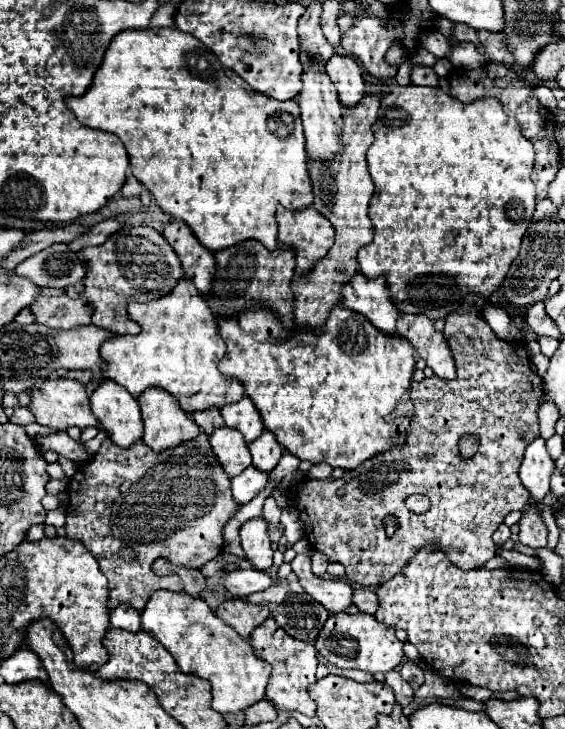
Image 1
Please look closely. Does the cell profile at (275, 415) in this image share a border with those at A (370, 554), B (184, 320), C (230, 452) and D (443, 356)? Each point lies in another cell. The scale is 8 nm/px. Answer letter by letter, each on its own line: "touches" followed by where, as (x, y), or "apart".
A: touches (383, 451)
B: touches (223, 357)
C: apart
D: touches (409, 342)

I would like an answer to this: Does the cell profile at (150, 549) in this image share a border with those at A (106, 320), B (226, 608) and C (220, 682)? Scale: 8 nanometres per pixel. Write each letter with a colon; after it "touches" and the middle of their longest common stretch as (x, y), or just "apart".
A: apart
B: apart
C: touches (156, 590)

